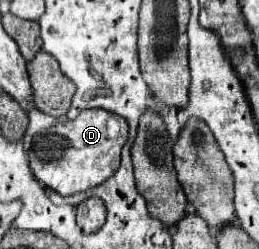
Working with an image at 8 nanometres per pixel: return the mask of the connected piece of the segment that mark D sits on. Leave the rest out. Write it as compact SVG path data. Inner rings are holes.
M104 109L82 111L74 121L56 123L34 135L32 147L28 149L30 171L38 183L64 197L86 191L114 175L126 137L128 123L120 115Z

